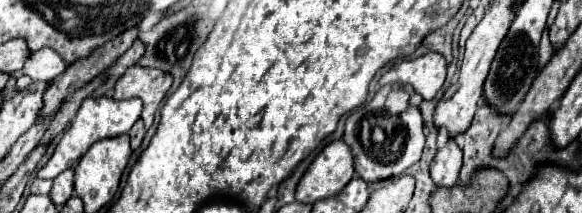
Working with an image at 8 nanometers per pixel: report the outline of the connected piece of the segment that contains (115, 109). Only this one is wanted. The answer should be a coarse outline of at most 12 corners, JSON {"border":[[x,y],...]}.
{"border":[[84,99],[36,175],[76,167],[94,141],[128,133],[138,99]]}

